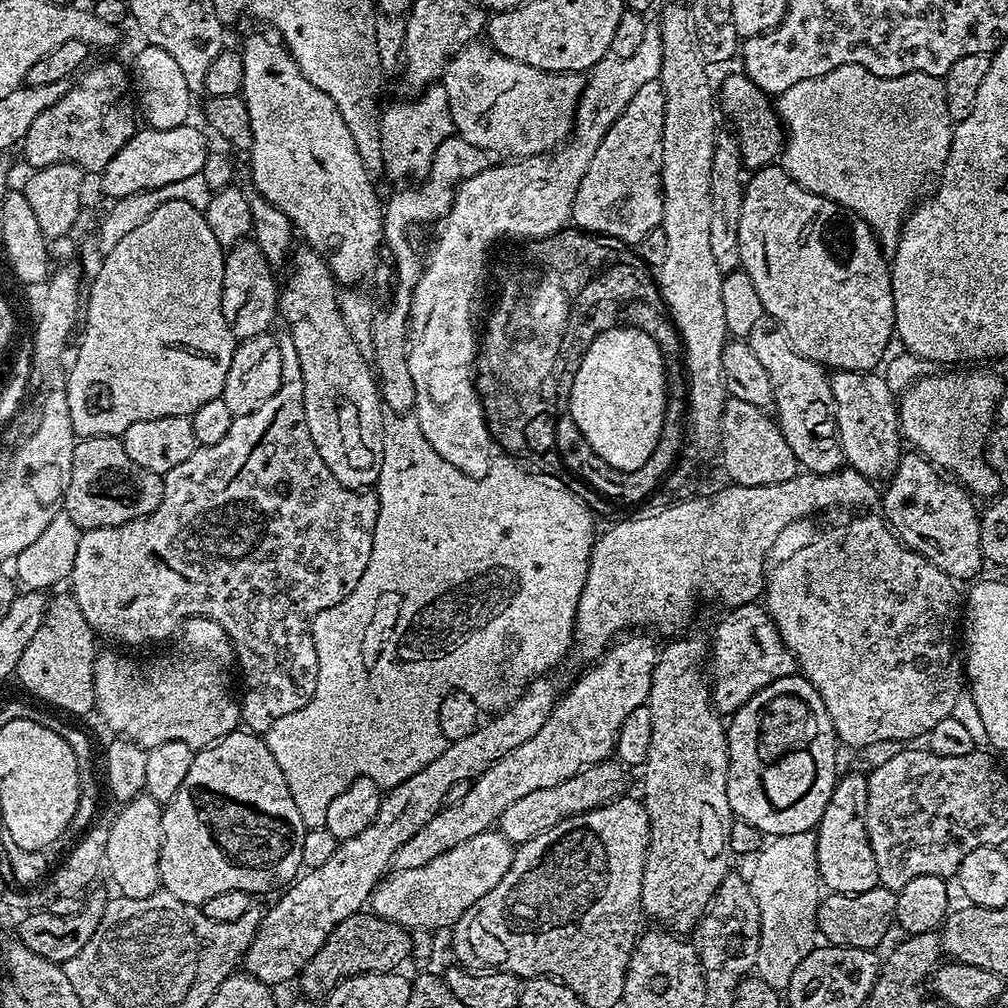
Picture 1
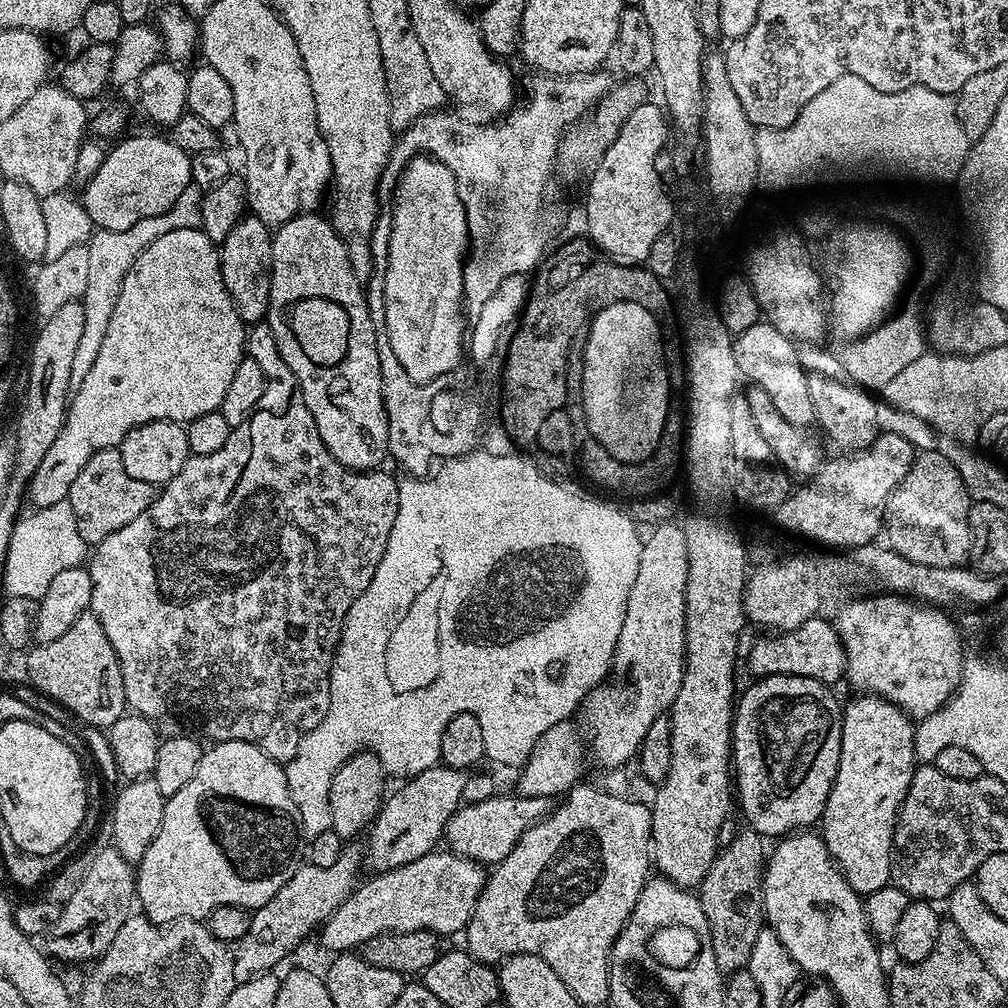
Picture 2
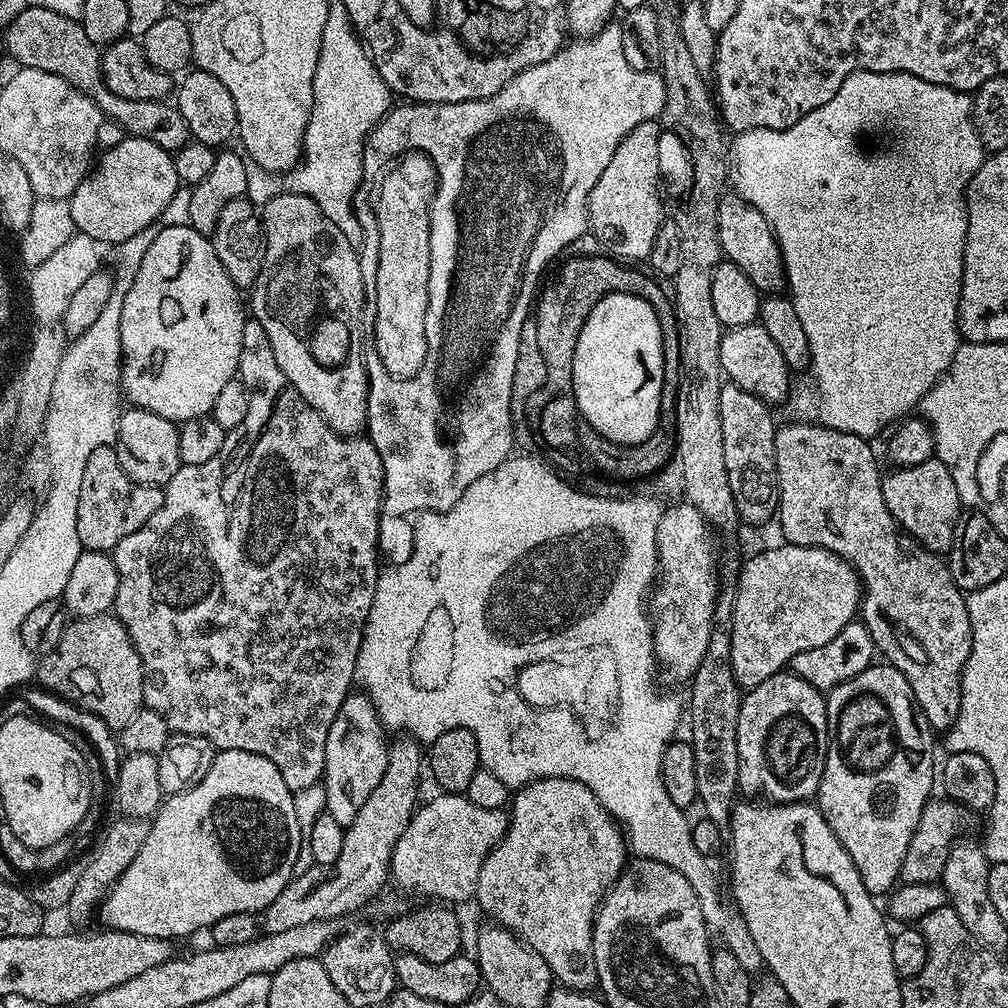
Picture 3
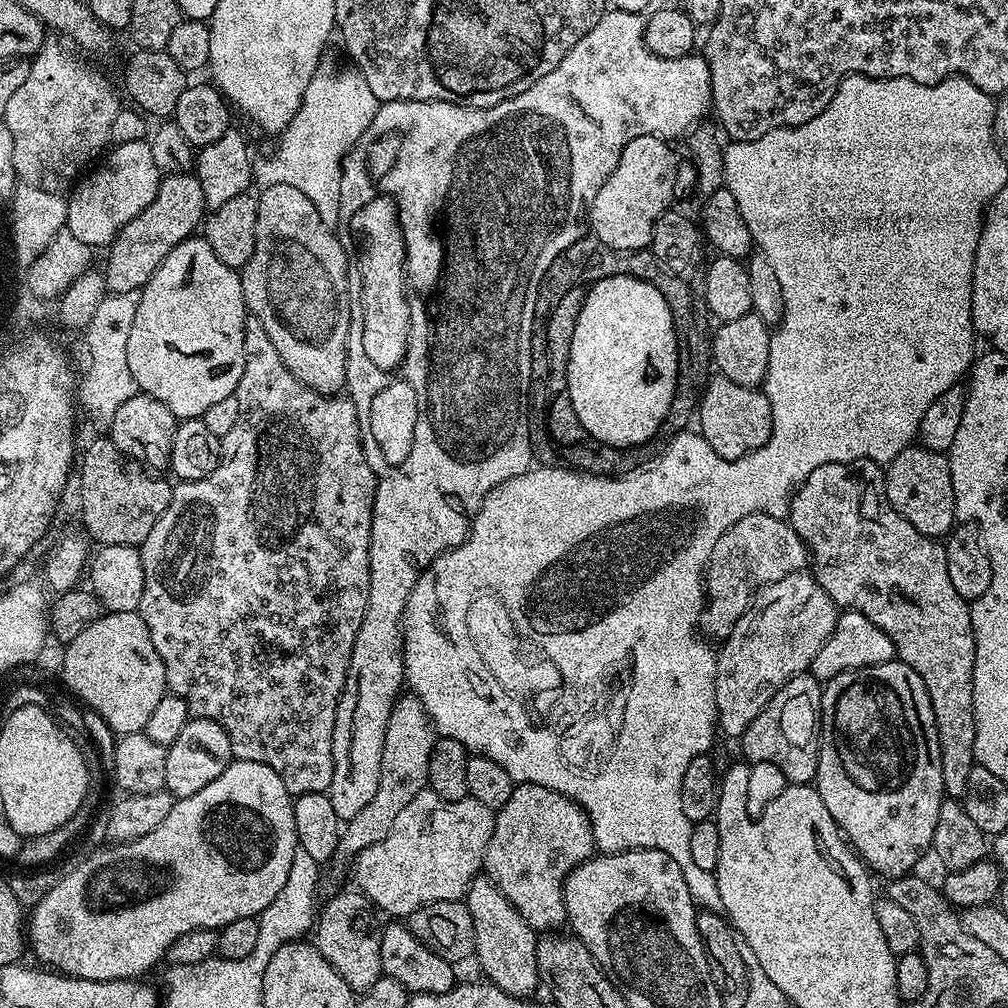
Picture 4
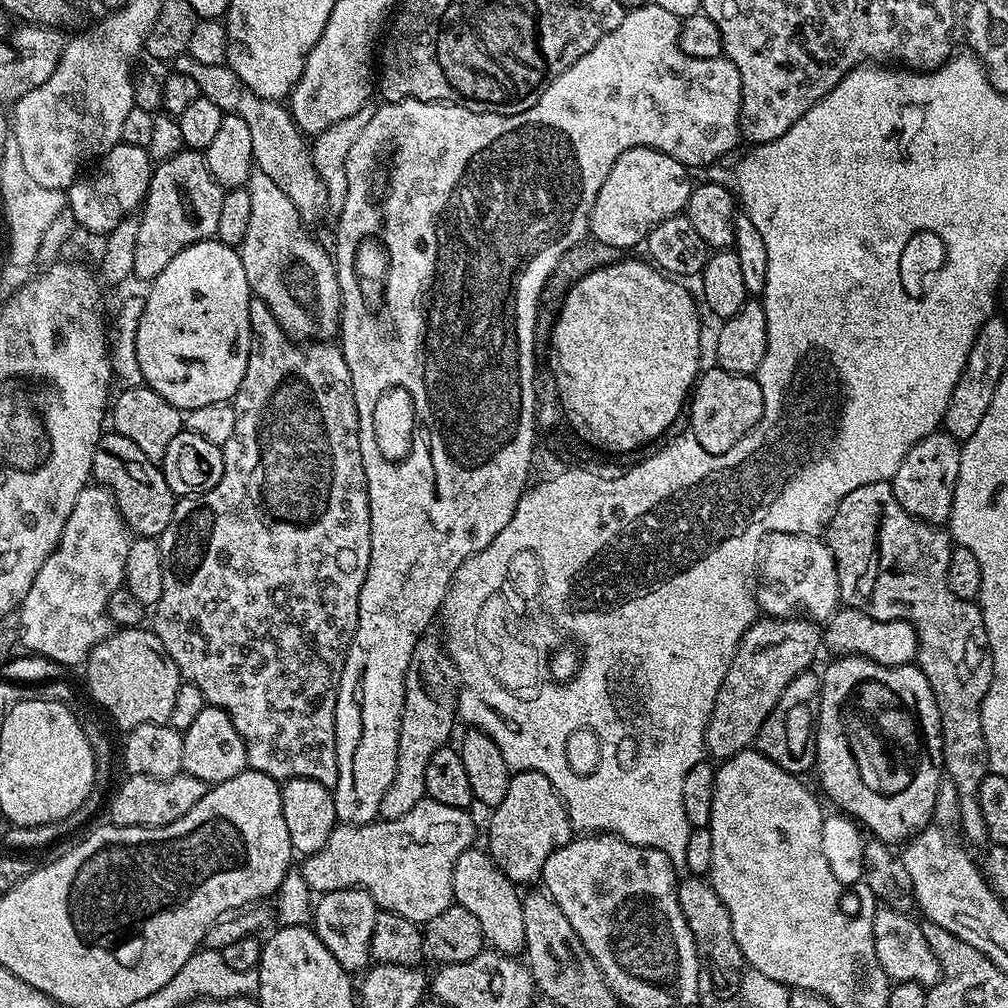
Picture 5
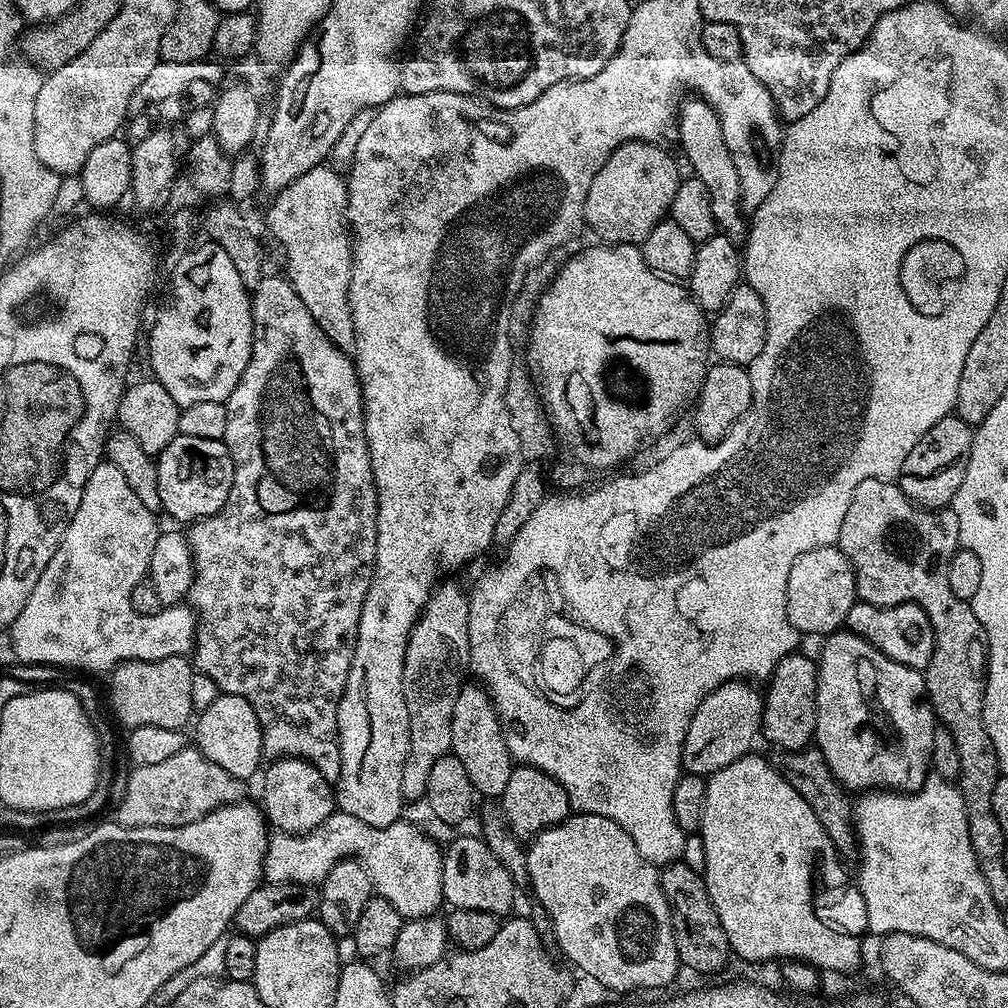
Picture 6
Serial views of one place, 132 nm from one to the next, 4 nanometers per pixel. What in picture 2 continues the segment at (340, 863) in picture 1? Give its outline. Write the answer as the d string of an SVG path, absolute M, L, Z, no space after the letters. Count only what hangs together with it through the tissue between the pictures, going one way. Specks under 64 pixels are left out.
M437 766L422 770L422 774L411 777L396 793L389 795L381 803L380 811L376 814L376 819L370 825L367 833L368 844L366 843L366 864L372 867L373 873L390 872L393 868L414 862L422 858L426 853L433 851L437 847L436 843L441 843L448 823L457 808L462 804L462 789L466 786L466 778L469 773L458 768L446 768Z

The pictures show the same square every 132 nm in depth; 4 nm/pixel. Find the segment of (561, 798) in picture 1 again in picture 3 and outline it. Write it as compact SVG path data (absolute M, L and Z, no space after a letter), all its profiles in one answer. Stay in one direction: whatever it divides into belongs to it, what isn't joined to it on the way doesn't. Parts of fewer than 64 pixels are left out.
M436 794L429 804L421 803L417 807L402 838L398 838L392 855L391 883L452 906L463 900L471 901L476 895L482 862L503 838L508 818L509 813L504 808L486 810L474 806L467 795Z

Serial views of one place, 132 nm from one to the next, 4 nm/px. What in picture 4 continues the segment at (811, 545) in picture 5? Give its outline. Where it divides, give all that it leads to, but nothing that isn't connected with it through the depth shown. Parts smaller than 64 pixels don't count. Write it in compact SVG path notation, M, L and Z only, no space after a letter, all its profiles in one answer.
M755 512L730 526L718 538L706 569L706 603L702 613L705 637L722 642L734 630L738 618L746 614L757 591L795 572L803 572L810 564L810 549L798 538L787 519Z

